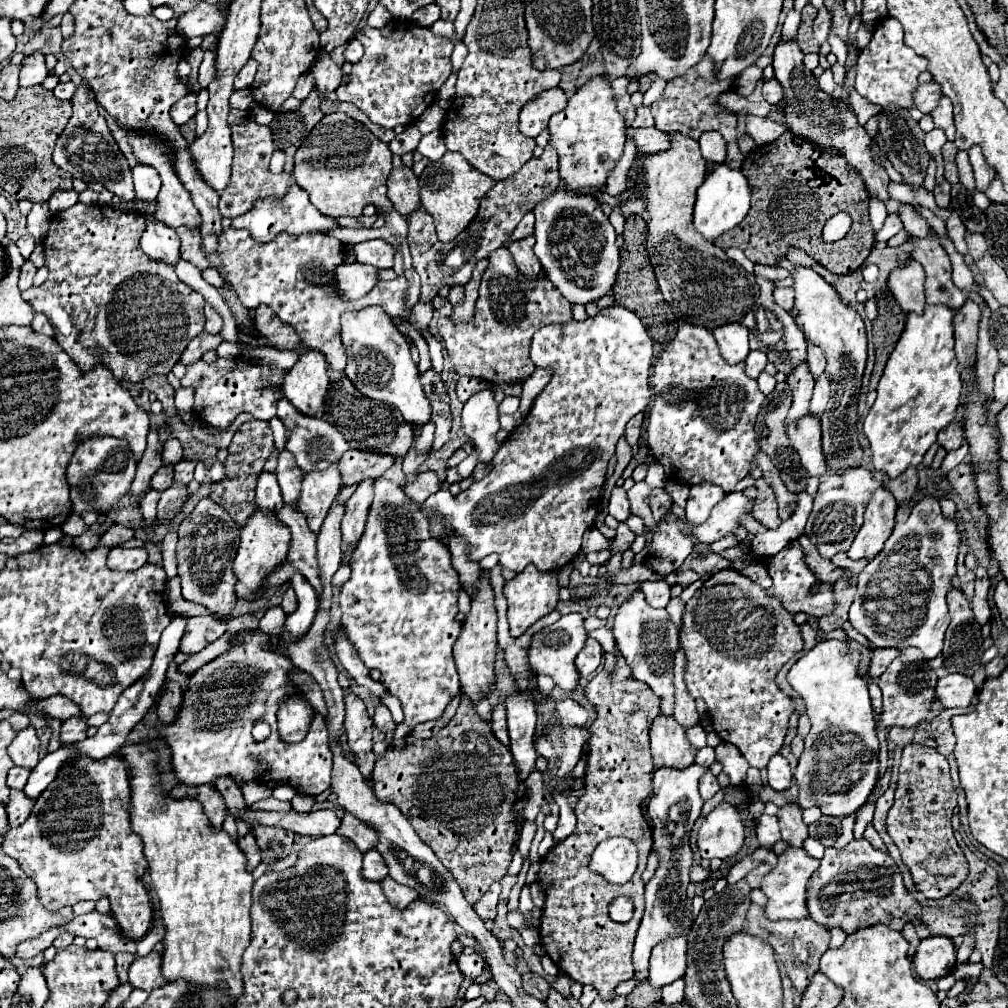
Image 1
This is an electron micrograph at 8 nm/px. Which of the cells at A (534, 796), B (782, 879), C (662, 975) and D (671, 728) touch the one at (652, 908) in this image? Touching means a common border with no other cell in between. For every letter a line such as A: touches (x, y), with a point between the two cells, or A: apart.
A: apart
B: apart
C: touches (655, 947)
D: touches (675, 767)

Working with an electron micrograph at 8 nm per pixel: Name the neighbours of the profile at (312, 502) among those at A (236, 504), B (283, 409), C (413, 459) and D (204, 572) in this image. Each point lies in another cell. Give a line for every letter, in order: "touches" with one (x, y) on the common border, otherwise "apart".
A: apart
B: touches (321, 470)
C: apart
D: apart

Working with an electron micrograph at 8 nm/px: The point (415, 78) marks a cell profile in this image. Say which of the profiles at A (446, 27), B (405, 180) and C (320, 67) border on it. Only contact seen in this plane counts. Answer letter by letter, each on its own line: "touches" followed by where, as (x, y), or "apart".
A: touches (441, 34)
B: apart
C: touches (338, 86)

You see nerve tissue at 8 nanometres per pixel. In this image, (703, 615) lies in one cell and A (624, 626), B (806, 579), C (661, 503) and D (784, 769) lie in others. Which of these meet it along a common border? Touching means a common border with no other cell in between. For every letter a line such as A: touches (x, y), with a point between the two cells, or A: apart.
A: touches (679, 638)
B: touches (781, 602)
C: apart
D: touches (770, 758)

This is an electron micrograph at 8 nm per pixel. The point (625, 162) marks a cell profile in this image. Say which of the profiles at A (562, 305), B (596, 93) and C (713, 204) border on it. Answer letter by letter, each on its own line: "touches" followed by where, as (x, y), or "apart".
A: apart
B: touches (616, 162)
C: apart

